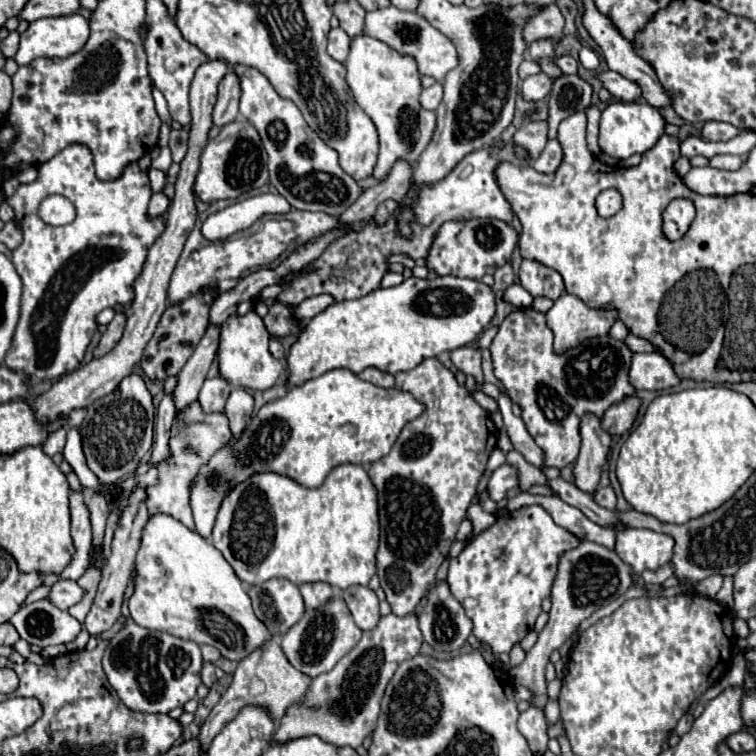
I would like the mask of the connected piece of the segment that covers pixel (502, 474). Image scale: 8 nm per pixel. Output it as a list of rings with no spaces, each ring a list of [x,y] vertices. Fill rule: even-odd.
[[[504,463],[502,467],[498,467],[498,469],[492,473],[492,477],[490,477],[490,481],[488,481],[488,497],[498,503],[498,501],[502,501],[502,499],[506,497],[506,493],[508,493],[512,487],[516,487],[516,485],[518,485],[516,469]]]

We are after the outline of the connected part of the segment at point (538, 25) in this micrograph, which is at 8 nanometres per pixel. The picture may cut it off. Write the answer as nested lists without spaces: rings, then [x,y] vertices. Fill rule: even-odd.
[[[556,5],[542,7],[532,19],[528,19],[528,27],[524,27],[524,41],[530,45],[536,39],[552,37],[560,39],[564,29],[564,17]]]

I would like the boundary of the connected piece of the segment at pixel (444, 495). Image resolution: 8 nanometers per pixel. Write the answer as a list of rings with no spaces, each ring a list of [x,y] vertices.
[[[436,357],[424,359],[410,371],[396,373],[396,389],[408,391],[416,401],[424,403],[424,413],[404,425],[392,451],[372,463],[368,475],[378,491],[380,505],[380,549],[376,555],[380,587],[386,593],[392,613],[404,617],[418,611],[420,599],[424,597],[428,585],[436,579],[436,571],[450,551],[464,513],[476,495],[476,485],[486,467],[488,455],[496,447],[498,435],[490,413],[480,409],[468,389],[460,385],[454,373]]]

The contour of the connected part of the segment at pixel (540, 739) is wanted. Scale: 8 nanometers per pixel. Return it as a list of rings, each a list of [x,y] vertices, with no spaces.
[[[530,707],[526,713],[522,713],[518,721],[518,729],[526,737],[534,755],[542,755],[548,749],[548,735],[546,735],[548,723],[540,709]]]

